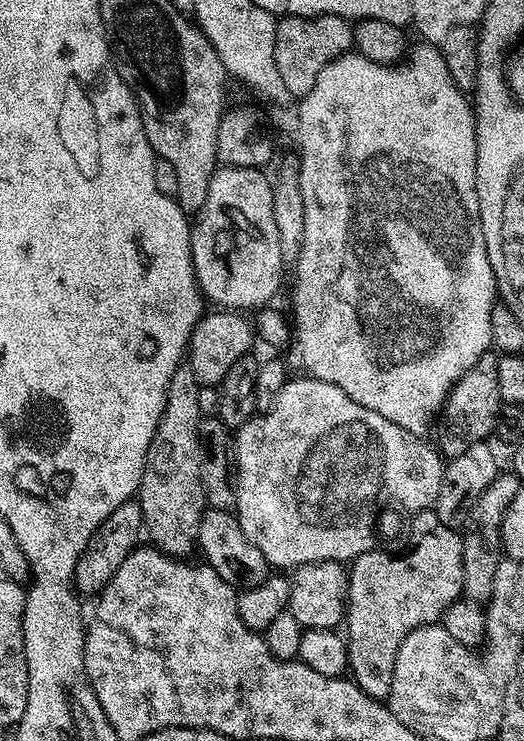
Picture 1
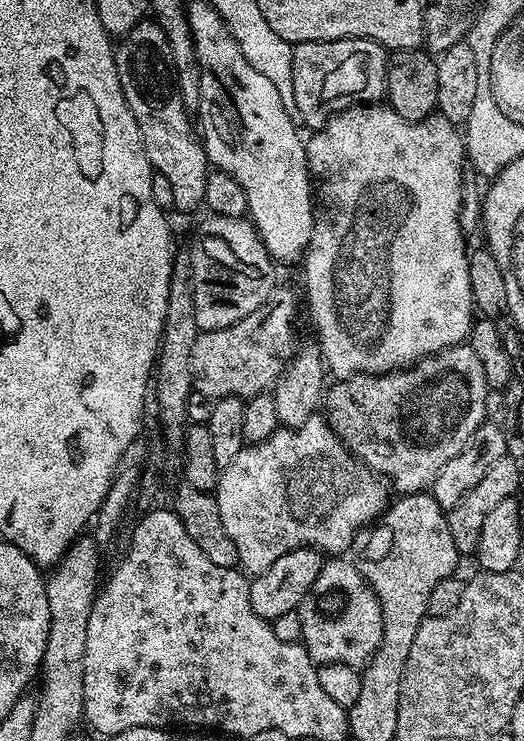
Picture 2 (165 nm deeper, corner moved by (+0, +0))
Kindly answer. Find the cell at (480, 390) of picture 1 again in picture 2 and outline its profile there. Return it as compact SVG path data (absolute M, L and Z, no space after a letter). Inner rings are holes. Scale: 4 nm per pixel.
M466 342L456 344L452 348L447 348L441 352L436 352L433 356L422 358L418 363L409 367L397 368L395 372L382 372L379 376L374 374L346 376L337 379L335 383L336 385L333 388L331 385L327 389L326 395L322 400L322 408L326 413L328 427L344 444L345 448L356 457L359 463L363 464L365 468L371 468L377 476L387 481L393 489L396 487L397 493L400 494L423 492L431 489L434 478L438 478L438 470L442 470L442 466L446 466L446 462L450 462L450 458L454 458L454 454L458 454L458 450L462 450L462 446L466 446L466 438L470 438L470 434L474 434L474 430L478 430L478 426L485 423L486 420L484 415L486 410L486 394L490 389L486 382L486 374L482 374L482 365L478 363L478 354L474 354L474 350Z

